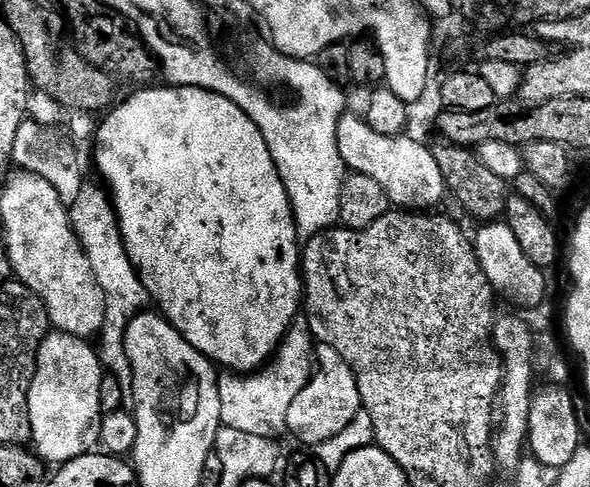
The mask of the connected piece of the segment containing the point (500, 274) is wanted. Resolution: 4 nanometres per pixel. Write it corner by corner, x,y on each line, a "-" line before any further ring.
493,221
483,224
473,238
473,249
479,260
479,265
491,283
493,292
518,307
517,310
534,309
540,306
546,297
547,274
526,257
520,242
516,239
515,231
504,221

